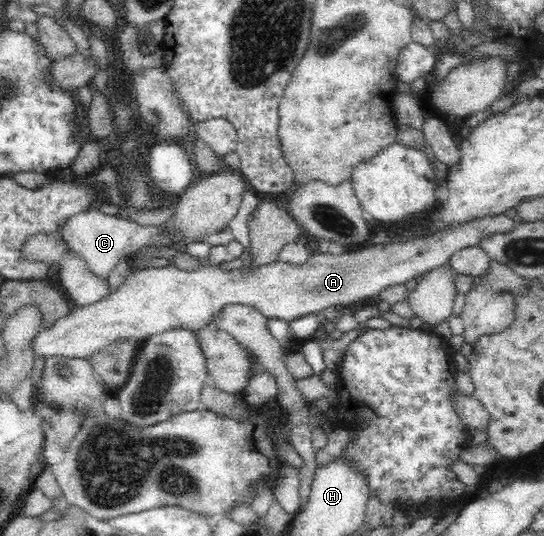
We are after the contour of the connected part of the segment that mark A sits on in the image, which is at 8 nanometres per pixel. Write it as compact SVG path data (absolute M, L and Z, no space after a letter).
M505 214L483 216L466 223L455 224L450 229L441 229L431 236L407 240L406 243L387 243L385 247L367 248L366 251L356 252L354 255L313 253L305 264L287 264L277 260L273 264L265 264L259 268L249 266L246 269L223 271L219 265L210 265L189 272L173 265L160 268L145 267L145 270L129 272L120 287L112 293L109 291L99 302L89 306L75 306L67 317L62 317L52 327L39 331L33 339L31 350L34 356L43 356L43 358L57 355L65 358L88 358L113 341L133 339L143 342L150 336L167 332L172 328L183 328L195 333L213 322L215 314L219 314L227 304L251 306L265 318L291 322L309 314L322 312L321 310L329 306L347 307L363 298L377 296L395 284L412 284L414 277L447 263L449 256L457 250L477 245L484 236L509 232L517 224L519 222L513 221Z

